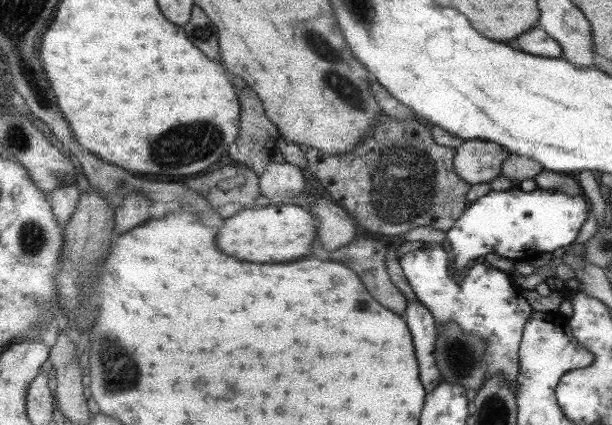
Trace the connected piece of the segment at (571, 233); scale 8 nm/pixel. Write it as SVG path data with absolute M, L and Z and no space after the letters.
M521 189L491 190L469 203L454 226L446 232L446 240L455 252L455 270L465 270L479 256L486 254L499 254L515 262L570 246L589 216L587 201L583 194L569 196L563 192L541 189L533 192L522 192Z

